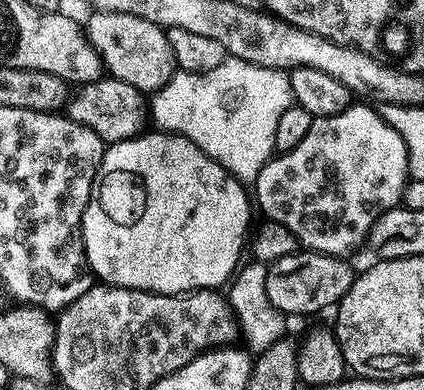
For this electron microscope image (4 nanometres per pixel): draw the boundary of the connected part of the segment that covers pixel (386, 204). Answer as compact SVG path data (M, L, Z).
M352 103L340 113L314 118L309 135L297 147L272 156L253 183L253 201L266 220L287 227L304 250L347 259L354 249L368 244L375 221L402 202L408 180L407 147L396 126L369 106Z

